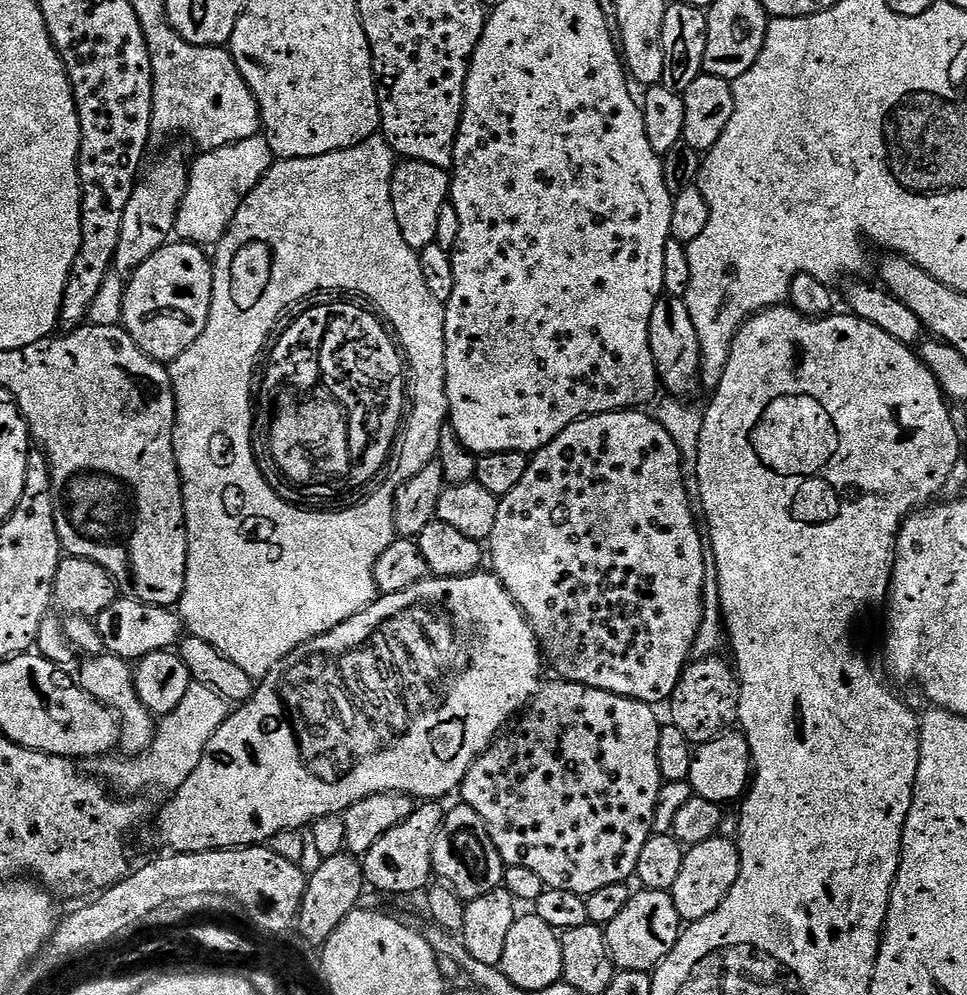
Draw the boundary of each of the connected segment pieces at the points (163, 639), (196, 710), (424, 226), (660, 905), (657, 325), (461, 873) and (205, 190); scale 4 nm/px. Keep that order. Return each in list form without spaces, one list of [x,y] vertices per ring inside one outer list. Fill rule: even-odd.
[[[117,598],[110,606],[106,606],[106,610],[102,610],[100,616],[95,617],[94,622],[98,626],[98,634],[102,634],[105,653],[129,662],[138,662],[146,654],[175,649],[182,639],[182,621],[172,608],[163,608],[131,598]]]
[[[194,682],[186,690],[186,698],[182,698],[182,702],[178,702],[178,706],[157,723],[156,736],[145,752],[90,756],[83,761],[82,771],[85,776],[94,776],[111,786],[117,793],[124,792],[120,794],[128,798],[143,797],[143,792],[171,794],[179,790],[190,774],[194,774],[210,738],[214,738],[218,726],[222,726],[229,715],[230,704],[222,694],[210,690],[210,686]]]
[[[401,159],[396,165],[390,186],[390,198],[394,206],[394,218],[398,218],[398,230],[410,246],[419,254],[426,246],[436,242],[438,214],[450,200],[450,176],[445,169],[430,166],[430,162]]]
[[[644,888],[633,891],[630,902],[622,909],[622,914],[606,926],[608,949],[617,969],[625,972],[651,973],[674,950],[682,931],[682,921],[674,906],[671,891],[659,892]]]
[[[665,295],[654,306],[654,314],[650,318],[650,350],[654,354],[656,375],[665,393],[676,398],[688,398],[700,383],[700,343],[698,330],[694,330],[694,322],[690,322],[690,310],[683,299],[678,296]]]
[[[463,802],[457,805],[457,808],[449,807],[445,811],[442,826],[434,838],[432,871],[467,902],[497,891],[504,883],[506,865],[486,830],[486,822],[478,818],[478,810]]]
[[[263,135],[215,148],[212,152],[200,152],[197,157],[188,170],[182,209],[183,239],[190,244],[215,246],[226,234],[234,214],[238,214],[238,206],[242,206],[250,190],[272,169],[274,157]]]

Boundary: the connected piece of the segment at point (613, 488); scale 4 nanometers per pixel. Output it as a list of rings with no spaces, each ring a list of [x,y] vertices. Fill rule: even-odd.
[[[625,410],[623,412],[603,412],[601,416],[585,416],[582,420],[576,420],[566,430],[562,430],[562,434],[558,434],[558,438],[554,438],[545,448],[541,448],[528,461],[528,469],[522,478],[522,482],[518,482],[518,486],[514,486],[514,490],[510,490],[510,494],[499,497],[500,505],[498,506],[498,518],[494,522],[494,530],[492,535],[486,541],[486,552],[490,557],[491,571],[502,582],[502,586],[508,588],[508,593],[516,599],[516,605],[524,612],[524,617],[530,622],[530,626],[534,630],[536,640],[540,644],[540,651],[543,659],[550,667],[556,671],[555,675],[562,680],[569,680],[572,684],[585,684],[591,688],[598,690],[606,690],[610,694],[618,694],[625,696],[631,700],[640,700],[643,704],[660,706],[660,703],[671,701],[674,690],[680,681],[680,675],[684,673],[684,669],[690,663],[690,657],[693,655],[695,646],[695,636],[698,634],[699,624],[703,620],[704,612],[704,576],[706,571],[706,540],[696,529],[696,520],[692,517],[692,504],[688,501],[688,488],[686,485],[686,477],[680,459],[680,451],[678,446],[674,446],[674,438],[670,438],[670,434],[666,434],[666,430],[651,415],[644,410]]]

